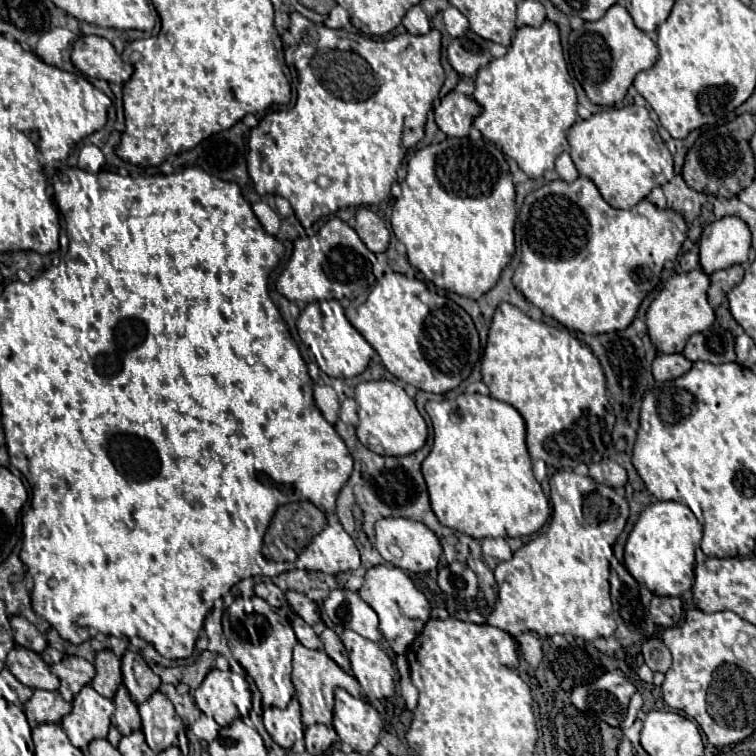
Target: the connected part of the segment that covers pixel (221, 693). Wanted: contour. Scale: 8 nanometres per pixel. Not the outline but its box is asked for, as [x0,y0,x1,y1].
[195,670,239,726]

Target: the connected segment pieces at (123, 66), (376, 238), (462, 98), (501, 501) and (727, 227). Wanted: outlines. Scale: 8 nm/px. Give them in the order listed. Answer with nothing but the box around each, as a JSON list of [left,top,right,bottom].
[[71,36,133,84],[355,208,389,254],[435,90,481,138],[423,394,549,538],[699,216,751,274]]

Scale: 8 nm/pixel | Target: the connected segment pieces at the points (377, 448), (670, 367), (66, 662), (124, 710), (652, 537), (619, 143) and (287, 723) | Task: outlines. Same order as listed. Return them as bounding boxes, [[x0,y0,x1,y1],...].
[[355,380,427,456],[651,354,691,382],[51,656,95,702],[111,684,141,736],[625,502,701,596],[567,106,673,208],[263,698,303,748]]

